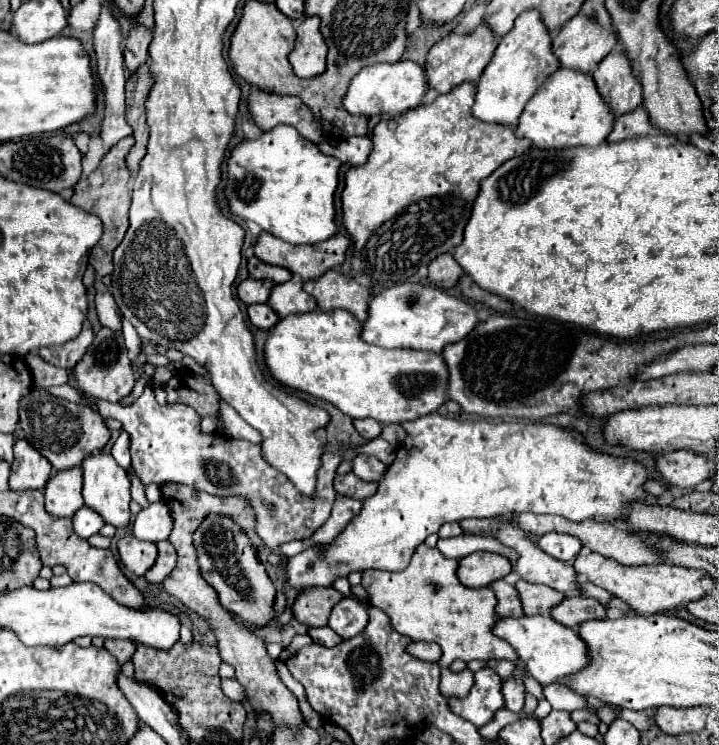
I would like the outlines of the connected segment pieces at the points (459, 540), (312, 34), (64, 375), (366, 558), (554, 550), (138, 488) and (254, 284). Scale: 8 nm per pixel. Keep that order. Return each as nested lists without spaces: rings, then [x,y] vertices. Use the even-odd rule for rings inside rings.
[[[464,533],[458,537],[450,537],[450,539],[438,539],[436,547],[440,549],[440,553],[444,557],[452,557],[452,559],[462,559],[474,551],[494,551],[494,553],[502,553],[508,559],[512,559],[512,563],[516,561],[516,553],[512,549],[502,547],[502,543],[498,543],[496,539],[486,537],[486,535]]]
[[[306,17],[296,31],[296,47],[290,53],[294,73],[298,77],[320,75],[326,69],[326,41],[320,31],[320,17]]]
[[[28,353],[26,355],[26,363],[32,371],[34,377],[34,385],[36,387],[52,387],[52,385],[64,385],[70,381],[70,371],[66,369],[58,369],[50,363],[44,363],[36,353]]]
[[[432,413],[432,415],[424,415],[424,417],[418,417],[414,421],[406,421],[406,423],[400,423],[406,431],[406,439],[396,447],[396,459],[388,465],[382,481],[380,481],[380,487],[378,491],[364,499],[364,507],[362,511],[352,519],[352,523],[348,523],[348,527],[342,531],[340,537],[336,537],[332,543],[328,545],[322,545],[322,549],[316,549],[316,547],[310,547],[310,549],[304,549],[302,553],[294,555],[288,559],[286,563],[286,581],[296,587],[296,589],[306,589],[306,587],[330,587],[332,581],[336,577],[346,577],[348,573],[352,571],[366,571],[366,569],[386,569],[386,571],[402,571],[408,563],[410,563],[410,557],[412,553],[416,551],[416,547],[420,543],[424,543],[424,539],[430,535],[430,533],[436,533],[440,529],[442,523],[448,523],[448,521],[462,521],[466,517],[476,517],[476,519],[484,519],[484,517],[496,517],[496,515],[512,515],[512,513],[526,513],[526,511],[532,511],[532,513],[538,513],[538,515],[560,515],[560,517],[566,517],[570,521],[584,521],[584,519],[602,519],[602,521],[618,521],[622,519],[624,511],[628,511],[630,503],[636,503],[636,501],[642,501],[646,505],[656,505],[658,503],[658,497],[650,495],[648,491],[644,491],[644,483],[650,479],[648,471],[644,469],[644,465],[640,465],[638,461],[630,459],[630,457],[612,457],[612,455],[604,455],[604,453],[598,453],[594,451],[592,447],[588,447],[586,443],[582,443],[582,439],[578,437],[576,431],[572,429],[564,429],[564,427],[558,427],[558,425],[542,425],[542,423],[490,423],[490,421],[456,421],[456,419],[450,419],[450,417],[442,417],[438,413]]]
[[[546,533],[546,535],[540,537],[538,545],[540,545],[542,551],[546,551],[548,555],[552,555],[560,561],[574,559],[582,549],[580,539],[576,539],[572,535],[566,535],[566,533]]]
[[[132,475],[130,477],[130,481],[132,481],[132,499],[140,505],[140,507],[146,507],[148,505],[148,501],[146,501],[146,497],[144,497],[144,485],[140,483],[140,479],[136,477],[136,475]]]
[[[246,279],[240,283],[238,287],[238,297],[246,303],[246,305],[254,305],[254,303],[266,303],[270,297],[274,283],[268,279]]]

